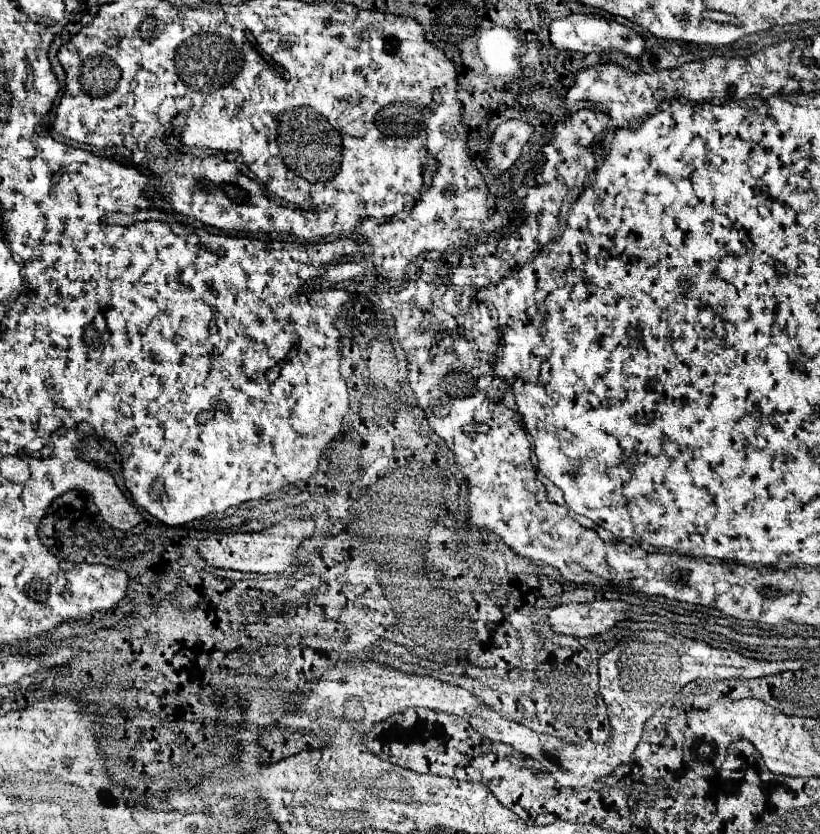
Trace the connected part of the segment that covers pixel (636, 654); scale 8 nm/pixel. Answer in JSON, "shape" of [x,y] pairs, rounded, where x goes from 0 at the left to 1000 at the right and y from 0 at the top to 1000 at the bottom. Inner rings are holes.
{"shape":[[[790,755],[778,765],[763,765],[732,789],[732,832],[743,850],[744,885],[756,887],[754,892],[776,892],[777,896],[788,863],[802,851],[807,841],[817,839],[844,815],[927,813],[937,808],[951,808],[951,794],[927,794],[895,779],[876,779],[861,770],[824,765],[805,755]]]}

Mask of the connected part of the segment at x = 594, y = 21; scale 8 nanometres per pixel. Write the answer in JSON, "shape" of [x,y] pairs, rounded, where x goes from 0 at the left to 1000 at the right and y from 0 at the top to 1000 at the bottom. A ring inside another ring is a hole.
{"shape":[[[695,17],[690,22],[676,24],[671,29],[671,50],[678,60],[698,60],[710,65],[754,60],[768,70],[778,70],[785,62],[785,46],[780,41],[776,41],[771,34],[761,29],[754,29],[749,24],[744,26],[741,22],[724,19],[724,17]]]}

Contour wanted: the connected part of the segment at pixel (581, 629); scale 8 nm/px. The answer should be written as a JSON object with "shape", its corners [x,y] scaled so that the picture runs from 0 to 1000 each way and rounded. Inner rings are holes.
{"shape":[[[727,719],[720,724],[685,724],[668,734],[668,751],[690,763],[720,765],[761,743],[766,724],[756,719]]]}

